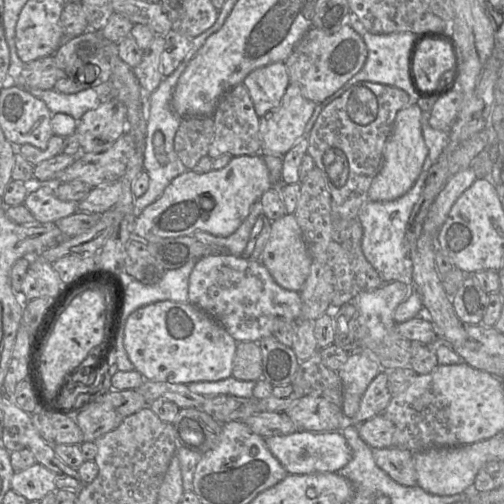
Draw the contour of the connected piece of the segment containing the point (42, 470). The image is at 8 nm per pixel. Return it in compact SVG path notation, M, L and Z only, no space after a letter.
M37 462L27 469L14 472L11 489L28 501L41 501L49 492L57 490L54 474Z

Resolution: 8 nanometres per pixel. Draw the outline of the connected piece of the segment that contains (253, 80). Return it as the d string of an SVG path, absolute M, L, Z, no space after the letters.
M275 62L251 71L243 80L259 118L281 103L290 84L284 62Z

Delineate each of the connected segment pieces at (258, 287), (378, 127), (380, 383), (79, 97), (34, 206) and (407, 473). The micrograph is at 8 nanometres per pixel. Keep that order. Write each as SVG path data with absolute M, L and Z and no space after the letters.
M228 252L211 254L197 260L189 277L189 302L220 323L237 341L258 342L273 334L277 317L295 323L300 319L300 292L279 286L259 260L233 256Z
M362 81L352 85L341 96L326 105L318 115L309 135L307 153L325 178L331 197L331 210L342 219L357 217L360 208L369 201L368 190L379 172L386 141L399 110L411 103L409 95L394 86Z
M382 369L366 389L360 401L358 412L349 420L352 424L358 426L383 413L391 398L392 394L388 389L388 371Z
M26 88L31 95L42 100L52 114L64 113L77 122L89 110L95 109L102 99L100 88L89 88L74 94L62 94L53 89Z
M39 184L39 189L27 195L24 205L40 224L55 223L78 211L78 203L61 201L54 193L53 184Z
M397 447L376 448L373 449L373 456L377 466L399 484L417 485L413 452Z

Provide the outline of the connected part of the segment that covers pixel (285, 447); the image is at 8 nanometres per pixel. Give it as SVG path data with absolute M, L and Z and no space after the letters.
M296 431L288 435L270 436L265 441L288 474L337 473L352 458L352 450L341 431Z

